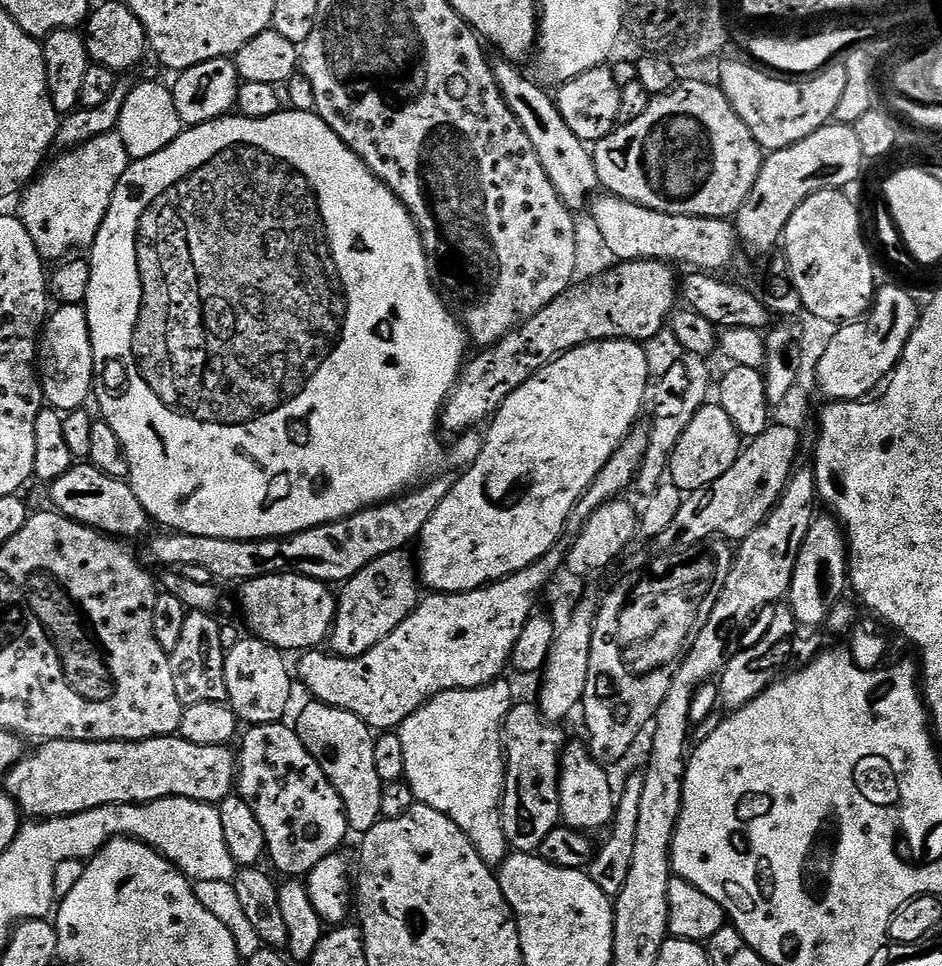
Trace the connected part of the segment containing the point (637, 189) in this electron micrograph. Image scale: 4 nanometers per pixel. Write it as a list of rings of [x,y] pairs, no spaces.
[[[688,80],[677,83],[671,92],[653,95],[648,101],[645,112],[639,118],[634,118],[634,122],[629,124],[620,124],[613,128],[611,134],[606,138],[595,141],[591,154],[594,166],[598,170],[600,188],[605,193],[621,196],[623,200],[641,204],[650,210],[658,210],[671,216],[710,216],[713,218],[735,217],[736,212],[746,202],[747,195],[750,194],[750,190],[754,186],[755,179],[758,178],[760,168],[766,157],[760,147],[760,143],[750,134],[746,122],[742,122],[742,118],[738,118],[734,106],[730,106],[730,102],[722,89],[714,85],[707,85],[706,82]]]

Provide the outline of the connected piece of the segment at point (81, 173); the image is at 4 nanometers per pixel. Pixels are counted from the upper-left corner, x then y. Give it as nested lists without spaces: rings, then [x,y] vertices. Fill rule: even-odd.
[[[117,131],[107,132],[93,140],[86,140],[74,148],[61,151],[59,155],[60,157],[52,165],[49,163],[39,173],[38,178],[33,179],[23,189],[22,195],[19,197],[21,200],[18,215],[22,226],[26,226],[38,254],[48,262],[63,261],[69,254],[75,253],[72,252],[75,248],[87,249],[96,241],[98,230],[110,210],[114,190],[118,186],[122,174],[126,174],[130,163],[127,148],[123,145],[122,138]]]

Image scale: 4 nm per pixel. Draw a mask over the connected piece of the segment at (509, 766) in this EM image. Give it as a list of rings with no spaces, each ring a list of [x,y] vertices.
[[[513,703],[504,720],[504,751],[506,767],[504,769],[504,799],[500,806],[500,818],[504,821],[504,833],[509,845],[518,852],[535,853],[540,843],[561,823],[560,818],[560,754],[566,747],[562,727],[545,719],[535,703]]]

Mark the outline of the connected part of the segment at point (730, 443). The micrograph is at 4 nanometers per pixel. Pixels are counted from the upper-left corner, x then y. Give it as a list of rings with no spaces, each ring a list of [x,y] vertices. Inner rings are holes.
[[[708,402],[694,414],[672,452],[670,480],[672,478],[684,494],[709,488],[715,480],[722,478],[722,474],[726,474],[726,470],[730,470],[730,466],[734,466],[741,451],[742,437],[734,422],[730,422],[730,414],[726,414],[726,410],[722,410],[719,403]]]

